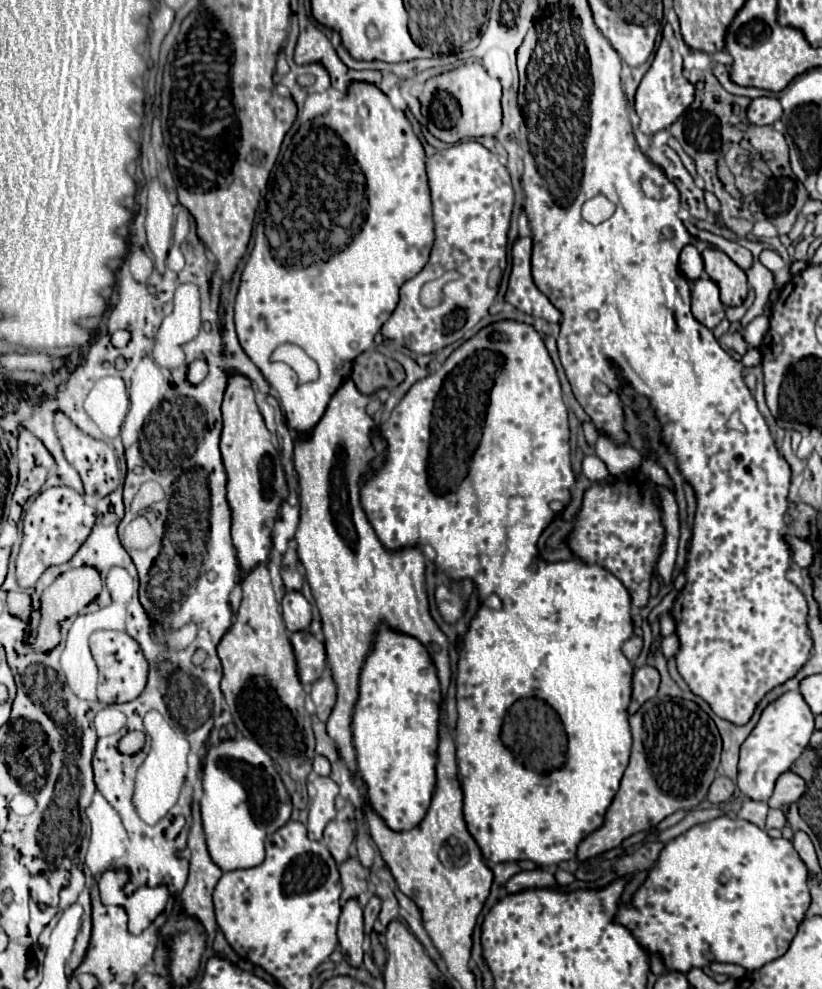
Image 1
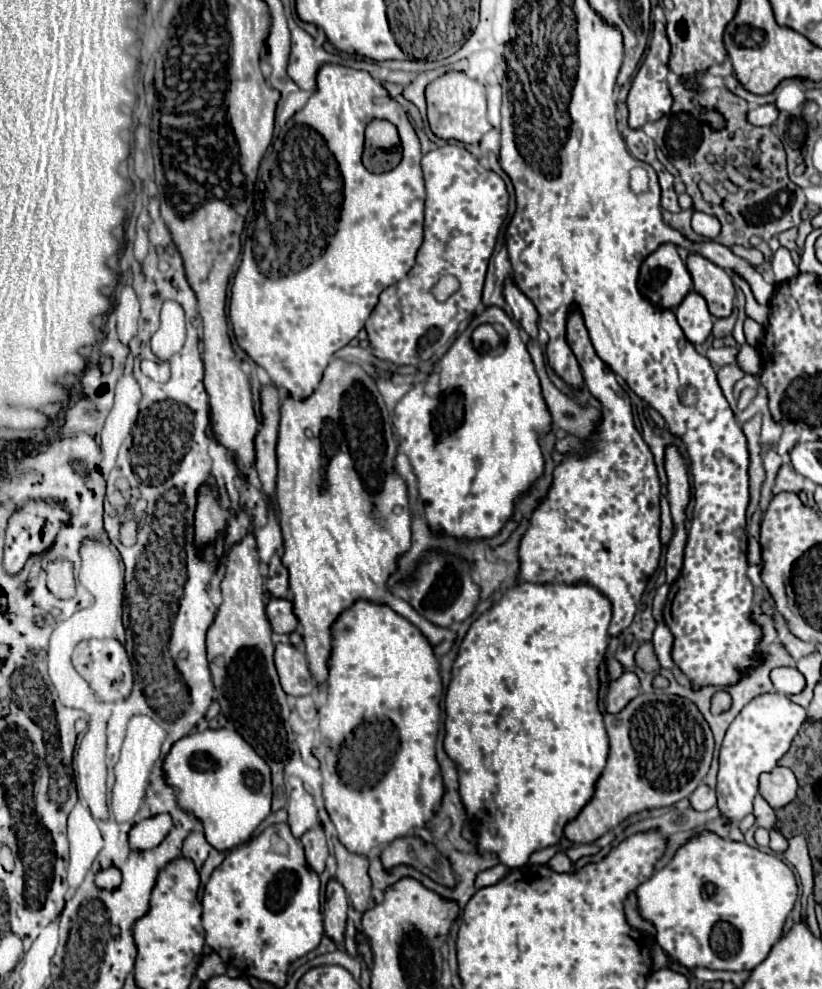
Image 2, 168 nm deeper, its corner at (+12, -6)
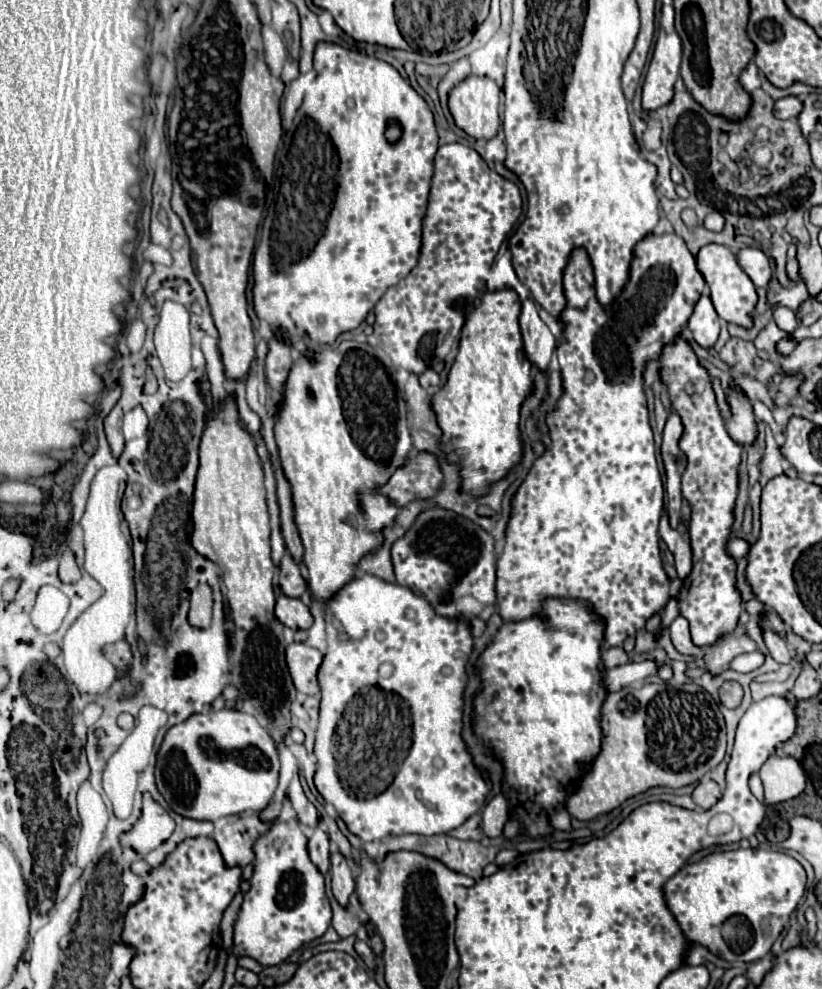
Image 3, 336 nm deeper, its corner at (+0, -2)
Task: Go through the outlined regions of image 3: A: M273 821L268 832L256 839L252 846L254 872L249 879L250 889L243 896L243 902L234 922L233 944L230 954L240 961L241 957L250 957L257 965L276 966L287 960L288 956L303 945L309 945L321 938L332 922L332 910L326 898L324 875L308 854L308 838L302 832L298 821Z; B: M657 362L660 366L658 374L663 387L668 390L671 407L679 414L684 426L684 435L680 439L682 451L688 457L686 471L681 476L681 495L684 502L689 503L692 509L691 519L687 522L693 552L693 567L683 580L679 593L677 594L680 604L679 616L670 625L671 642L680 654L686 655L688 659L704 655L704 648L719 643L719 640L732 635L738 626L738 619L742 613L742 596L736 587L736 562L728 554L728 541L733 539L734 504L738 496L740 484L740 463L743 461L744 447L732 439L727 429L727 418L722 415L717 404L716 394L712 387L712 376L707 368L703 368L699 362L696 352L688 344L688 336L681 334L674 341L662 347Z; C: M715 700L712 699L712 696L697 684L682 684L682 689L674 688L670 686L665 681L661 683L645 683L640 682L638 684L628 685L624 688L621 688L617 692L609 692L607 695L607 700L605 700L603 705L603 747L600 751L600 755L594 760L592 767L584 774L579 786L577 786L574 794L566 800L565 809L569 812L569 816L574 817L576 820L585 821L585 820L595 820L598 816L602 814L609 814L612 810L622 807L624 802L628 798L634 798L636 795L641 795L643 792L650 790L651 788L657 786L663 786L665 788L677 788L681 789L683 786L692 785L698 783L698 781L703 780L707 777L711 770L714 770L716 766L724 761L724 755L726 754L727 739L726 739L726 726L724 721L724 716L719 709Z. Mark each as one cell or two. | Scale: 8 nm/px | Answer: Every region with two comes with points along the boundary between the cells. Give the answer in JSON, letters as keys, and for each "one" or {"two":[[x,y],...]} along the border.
{"A":"one","B":{"two":[[679,615],[688,623],[690,639],[703,649]]},"C":"one"}

